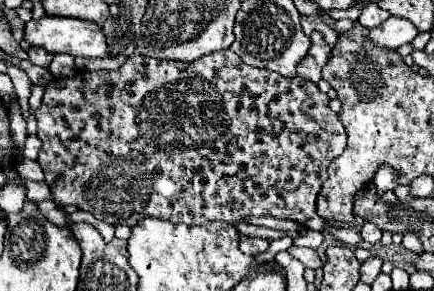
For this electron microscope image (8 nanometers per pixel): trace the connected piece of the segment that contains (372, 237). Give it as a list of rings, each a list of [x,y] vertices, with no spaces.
[[[365,222],[359,234],[361,234],[361,236],[363,236],[363,240],[365,240],[365,242],[369,242],[369,244],[377,244],[377,242],[381,240],[381,230],[379,230],[373,222]]]

